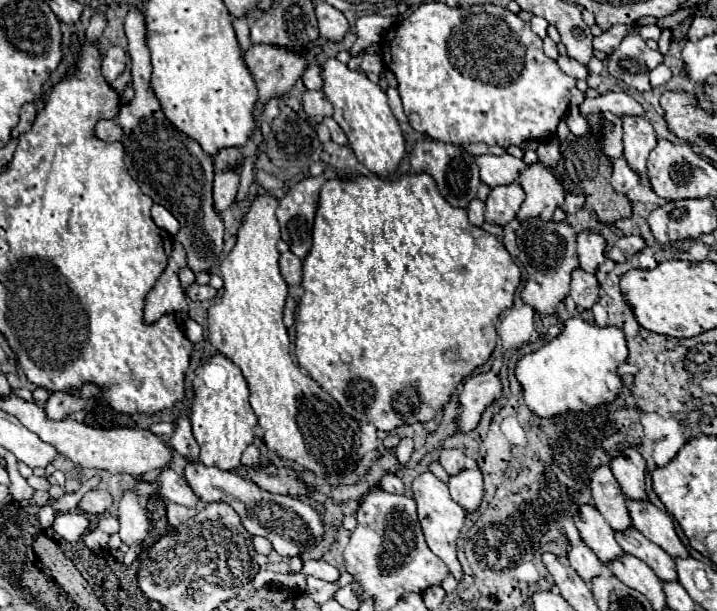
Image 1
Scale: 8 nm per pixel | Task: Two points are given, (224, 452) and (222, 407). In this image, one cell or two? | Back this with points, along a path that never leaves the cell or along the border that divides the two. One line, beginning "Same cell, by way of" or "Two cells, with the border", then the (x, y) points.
Same cell, by way of (222, 436)

